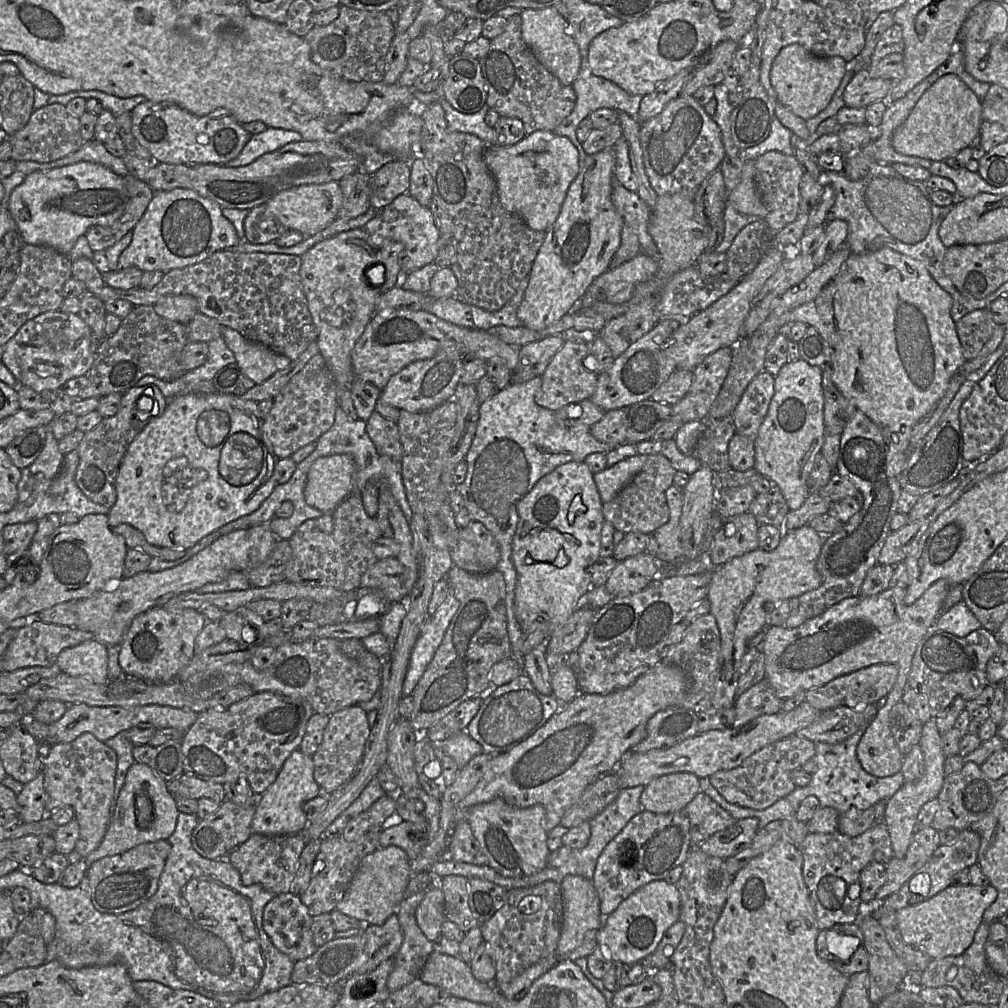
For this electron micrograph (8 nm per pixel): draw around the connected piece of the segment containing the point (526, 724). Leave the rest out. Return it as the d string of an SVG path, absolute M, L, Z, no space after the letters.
M525 673L504 685L491 686L486 693L480 693L479 696L482 703L465 731L481 744L483 753L486 754L509 751L534 734L563 706L553 694L541 694Z

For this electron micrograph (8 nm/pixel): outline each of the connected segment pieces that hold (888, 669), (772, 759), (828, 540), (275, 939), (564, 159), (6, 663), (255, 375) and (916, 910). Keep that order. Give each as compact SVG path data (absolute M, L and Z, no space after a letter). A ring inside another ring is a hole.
M894 664L871 665L806 691L806 701L820 712L841 706L859 709L869 704L881 703L893 688L897 677L898 668Z
M790 736L757 751L734 769L714 773L709 777L710 783L727 802L744 808L764 810L795 790L796 785L790 773L802 768L807 761L813 759L815 753L814 742Z
M858 410L846 424L841 435L835 473L849 479L862 494L864 502L860 511L847 523L826 536L816 563L822 584L815 590L789 600L790 614L784 627L799 627L842 600L860 595L868 571L878 563L880 551L892 532L890 524L897 513L902 492L899 477L910 454L912 429L912 425L903 424L880 427Z
M290 892L276 895L267 903L262 925L277 949L300 961L318 949L311 932L312 919L300 897Z
M535 131L510 146L487 145L484 161L494 177L499 200L504 209L520 216L529 228L548 231L556 221L571 183L580 171L579 153L569 138L553 131Z
M37 618L23 621L17 628L16 635L3 658L3 672L13 672L29 667L51 667L56 664L57 657L62 650L91 639L94 637L90 632L79 630L76 627L49 624Z
M228 326L223 327L222 337L234 353L242 373L255 384L264 382L277 371L286 368L292 361L261 343L245 338L237 330Z
M951 884L935 896L896 911L897 922L903 940L925 952L932 959L942 959L961 955L973 942L976 930L983 922L984 911L996 900L997 889L991 884L986 886Z

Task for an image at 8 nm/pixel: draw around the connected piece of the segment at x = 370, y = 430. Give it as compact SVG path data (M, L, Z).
M374 410L366 421L366 431L380 455L401 461L403 447L400 441L399 429L395 422L384 418Z

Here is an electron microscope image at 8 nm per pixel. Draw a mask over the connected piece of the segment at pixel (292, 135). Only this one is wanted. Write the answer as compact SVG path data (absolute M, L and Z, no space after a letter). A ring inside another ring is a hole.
M268 127L261 133L251 135L241 153L223 165L226 167L248 165L265 153L273 152L290 142L302 140L301 134L296 131Z

